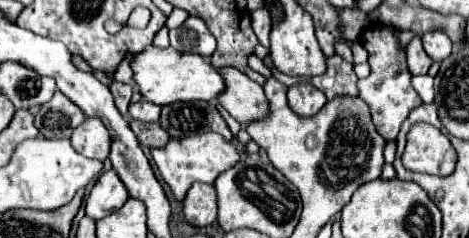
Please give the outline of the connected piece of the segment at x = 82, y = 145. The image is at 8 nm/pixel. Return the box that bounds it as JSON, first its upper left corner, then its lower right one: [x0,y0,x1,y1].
[71,118,111,160]

